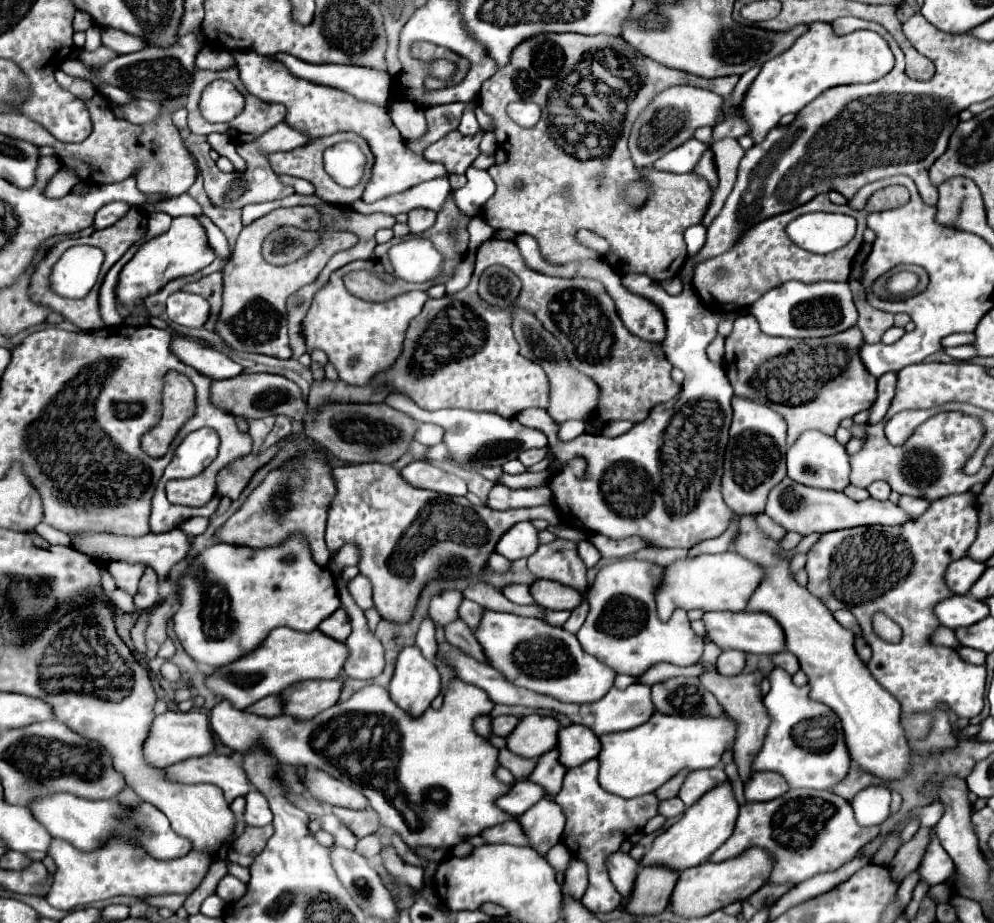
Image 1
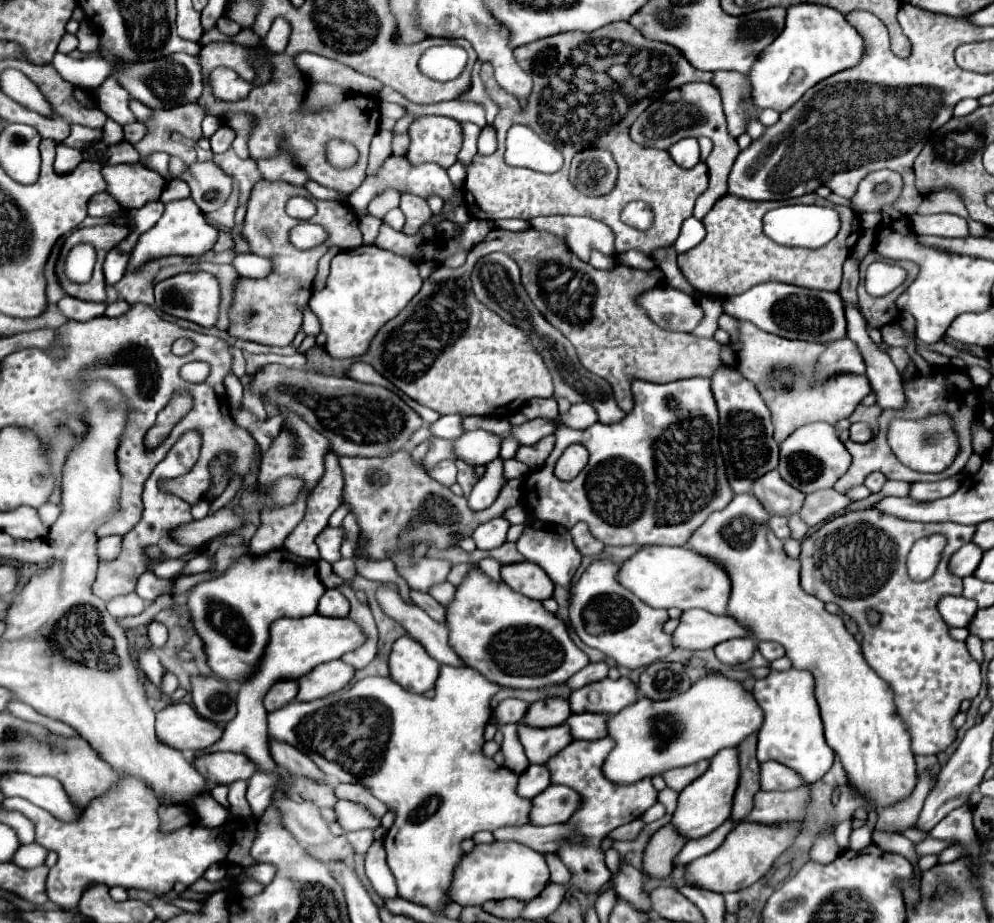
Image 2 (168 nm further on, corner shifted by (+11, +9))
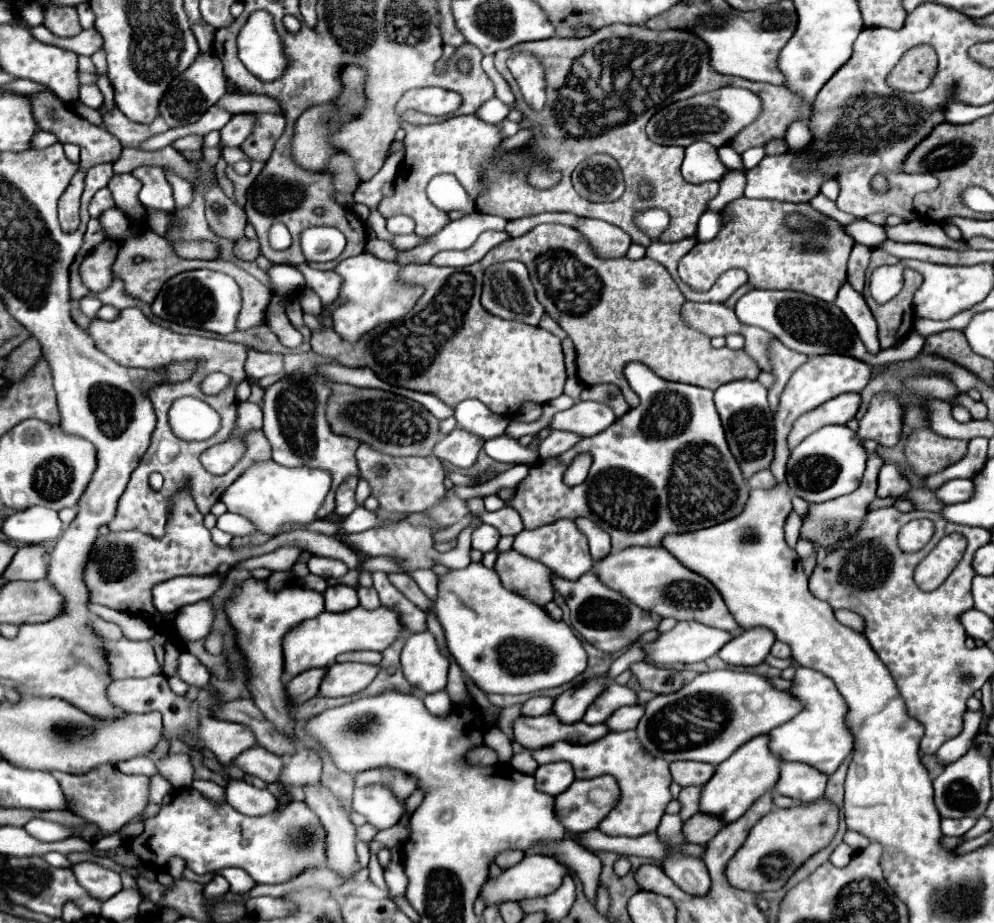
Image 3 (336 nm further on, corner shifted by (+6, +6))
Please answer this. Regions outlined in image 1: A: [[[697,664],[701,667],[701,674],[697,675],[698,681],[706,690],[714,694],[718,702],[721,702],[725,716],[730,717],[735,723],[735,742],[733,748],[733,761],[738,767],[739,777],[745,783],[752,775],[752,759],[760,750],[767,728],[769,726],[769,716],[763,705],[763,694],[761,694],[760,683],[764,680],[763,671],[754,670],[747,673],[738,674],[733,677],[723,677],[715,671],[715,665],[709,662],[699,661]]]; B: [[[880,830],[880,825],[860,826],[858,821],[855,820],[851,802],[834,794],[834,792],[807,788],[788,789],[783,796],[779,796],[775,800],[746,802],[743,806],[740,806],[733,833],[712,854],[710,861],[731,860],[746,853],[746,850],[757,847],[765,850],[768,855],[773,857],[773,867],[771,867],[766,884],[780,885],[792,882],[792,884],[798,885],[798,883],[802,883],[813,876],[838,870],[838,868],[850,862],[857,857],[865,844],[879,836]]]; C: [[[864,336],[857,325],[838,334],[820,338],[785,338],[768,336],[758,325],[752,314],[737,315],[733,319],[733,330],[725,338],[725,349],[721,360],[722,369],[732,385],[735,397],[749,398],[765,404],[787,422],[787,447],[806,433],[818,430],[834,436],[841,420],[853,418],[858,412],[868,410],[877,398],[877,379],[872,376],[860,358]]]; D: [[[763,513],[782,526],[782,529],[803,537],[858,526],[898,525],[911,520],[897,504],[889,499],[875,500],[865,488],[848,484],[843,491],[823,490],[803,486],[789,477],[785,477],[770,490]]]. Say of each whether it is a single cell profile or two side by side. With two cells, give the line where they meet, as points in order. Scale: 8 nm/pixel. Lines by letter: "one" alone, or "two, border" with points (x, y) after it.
A: one
B: one
C: one
D: two, border (843, 490), (855, 500), (869, 497)

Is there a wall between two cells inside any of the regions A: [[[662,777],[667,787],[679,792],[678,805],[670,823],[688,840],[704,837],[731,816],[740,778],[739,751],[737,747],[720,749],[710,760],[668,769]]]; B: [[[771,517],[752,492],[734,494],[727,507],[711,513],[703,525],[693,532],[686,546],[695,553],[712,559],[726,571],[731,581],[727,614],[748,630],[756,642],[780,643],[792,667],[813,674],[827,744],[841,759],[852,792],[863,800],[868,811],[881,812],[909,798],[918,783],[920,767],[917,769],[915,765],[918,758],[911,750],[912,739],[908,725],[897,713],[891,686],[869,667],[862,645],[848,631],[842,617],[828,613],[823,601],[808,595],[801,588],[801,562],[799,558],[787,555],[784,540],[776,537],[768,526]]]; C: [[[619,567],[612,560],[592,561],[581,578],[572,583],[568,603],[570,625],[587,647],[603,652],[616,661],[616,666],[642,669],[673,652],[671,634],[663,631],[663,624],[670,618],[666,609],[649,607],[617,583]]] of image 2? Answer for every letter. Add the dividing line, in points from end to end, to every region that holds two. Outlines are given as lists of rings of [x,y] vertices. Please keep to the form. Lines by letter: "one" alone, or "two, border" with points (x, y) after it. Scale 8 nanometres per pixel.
A: two, border (710, 760), (708, 767), (702, 774), (679, 792)
B: one
C: one

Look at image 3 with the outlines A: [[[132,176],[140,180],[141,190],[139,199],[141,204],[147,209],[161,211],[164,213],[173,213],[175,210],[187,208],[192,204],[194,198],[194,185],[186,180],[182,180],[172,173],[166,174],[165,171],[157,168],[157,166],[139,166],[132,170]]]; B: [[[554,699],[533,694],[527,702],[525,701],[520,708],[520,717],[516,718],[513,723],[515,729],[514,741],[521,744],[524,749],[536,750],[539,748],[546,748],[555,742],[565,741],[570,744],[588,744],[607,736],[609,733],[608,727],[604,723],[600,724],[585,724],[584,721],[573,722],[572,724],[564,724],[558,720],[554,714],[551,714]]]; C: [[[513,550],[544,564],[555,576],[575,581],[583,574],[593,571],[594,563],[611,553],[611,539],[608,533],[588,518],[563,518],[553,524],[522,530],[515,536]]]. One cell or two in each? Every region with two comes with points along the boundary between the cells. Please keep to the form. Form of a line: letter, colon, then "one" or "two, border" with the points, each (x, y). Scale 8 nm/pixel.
A: two, border (166, 174), (164, 176), (171, 188), (176, 209)
B: two, border (550, 713), (546, 712), (542, 715), (534, 716), (521, 715)
C: two, border (575, 520), (577, 529), (586, 538), (589, 554), (594, 562)

